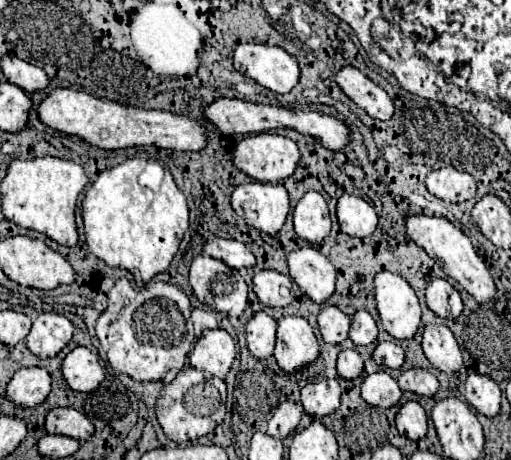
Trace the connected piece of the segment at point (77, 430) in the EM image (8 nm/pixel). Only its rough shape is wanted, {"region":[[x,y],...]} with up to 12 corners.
{"region":[[52,409],[46,431],[86,441],[94,425],[76,409]]}

